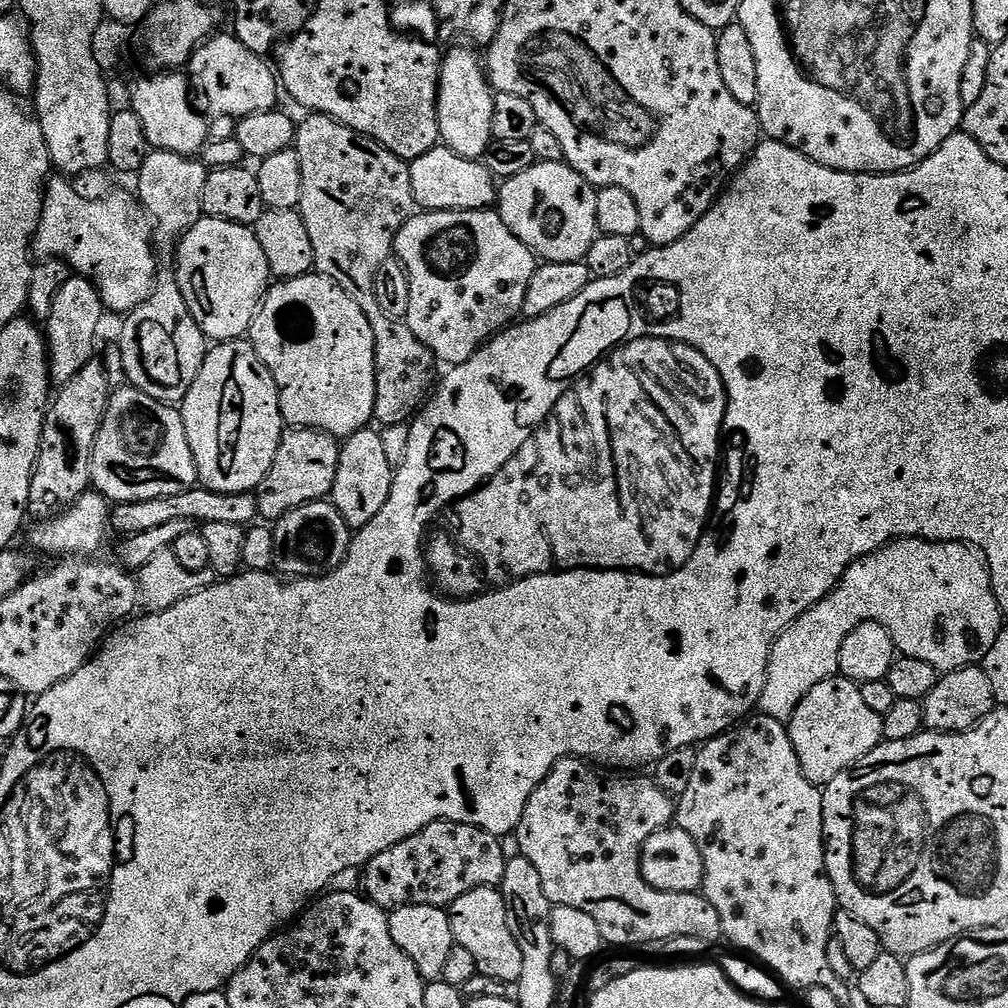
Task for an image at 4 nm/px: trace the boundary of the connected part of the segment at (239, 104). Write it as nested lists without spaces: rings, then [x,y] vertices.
[[[213,35],[197,48],[186,65],[190,81],[190,95],[195,107],[205,117],[230,116],[243,118],[259,112],[271,112],[277,107],[276,99],[282,96],[277,73],[265,57],[251,52],[235,35]]]

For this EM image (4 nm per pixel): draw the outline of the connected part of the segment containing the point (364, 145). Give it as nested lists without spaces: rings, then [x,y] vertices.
[[[319,114],[305,115],[305,120],[299,121],[296,130],[296,143],[294,151],[298,154],[300,165],[302,166],[302,198],[300,199],[299,213],[306,222],[306,231],[310,233],[310,246],[314,246],[314,258],[316,259],[314,268],[321,276],[328,276],[333,282],[340,287],[343,292],[350,294],[350,298],[354,298],[354,302],[358,302],[358,306],[362,310],[362,314],[366,314],[366,318],[370,322],[370,330],[374,330],[374,342],[376,343],[376,401],[374,402],[374,420],[375,423],[384,428],[390,426],[398,426],[399,424],[408,424],[424,407],[429,399],[430,393],[433,391],[434,385],[438,380],[438,372],[436,376],[436,367],[438,361],[433,356],[431,350],[417,338],[411,330],[408,329],[404,320],[395,320],[394,318],[386,318],[382,306],[378,306],[376,295],[374,294],[374,278],[378,274],[378,266],[382,266],[382,262],[386,262],[394,252],[396,247],[396,235],[402,230],[402,226],[417,211],[416,192],[412,189],[412,170],[407,160],[400,160],[390,150],[386,150],[386,146],[382,146],[376,140],[371,140],[368,136],[358,134],[354,130],[350,130],[350,126],[346,126],[342,122],[338,122],[329,116],[321,116]]]

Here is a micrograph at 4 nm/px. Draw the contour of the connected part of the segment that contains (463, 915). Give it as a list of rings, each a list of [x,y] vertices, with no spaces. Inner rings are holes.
[[[499,887],[470,890],[470,894],[462,894],[462,898],[449,904],[446,911],[450,918],[453,941],[466,946],[474,962],[478,962],[479,975],[489,976],[509,986],[515,985],[522,974],[522,950],[518,950],[518,942],[514,942],[514,934],[510,934],[510,922],[506,918],[506,902]]]

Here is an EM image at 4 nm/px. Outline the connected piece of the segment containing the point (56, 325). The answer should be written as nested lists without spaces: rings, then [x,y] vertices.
[[[69,275],[68,281],[61,286],[54,298],[54,306],[46,321],[46,343],[48,346],[48,375],[53,385],[70,382],[82,366],[93,363],[92,351],[96,348],[96,331],[100,328],[100,319],[106,316],[106,309],[98,290],[85,276]]]

